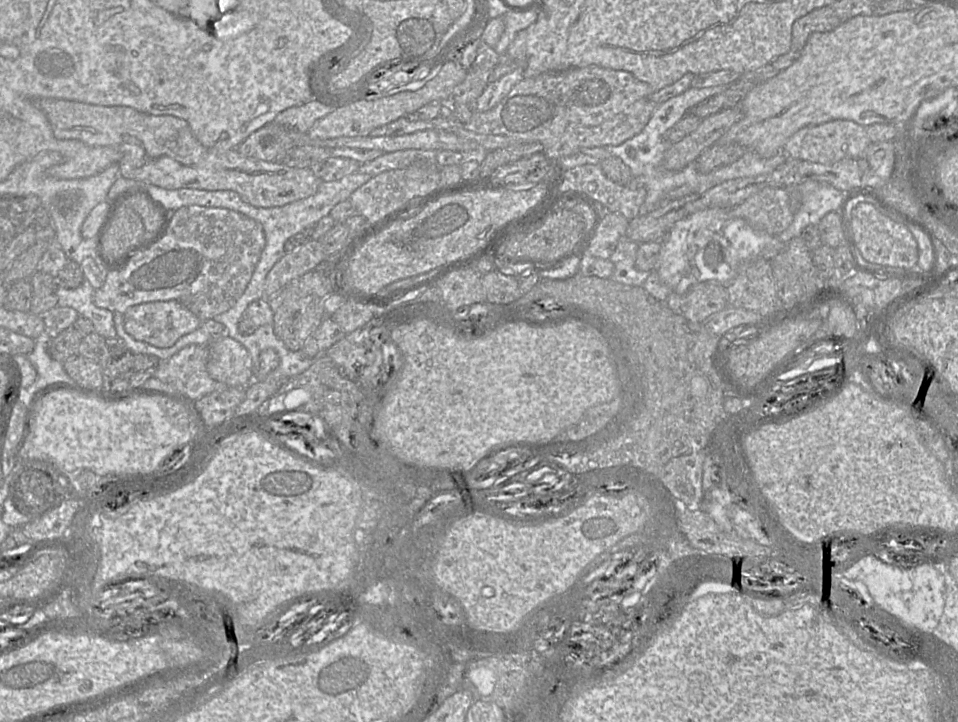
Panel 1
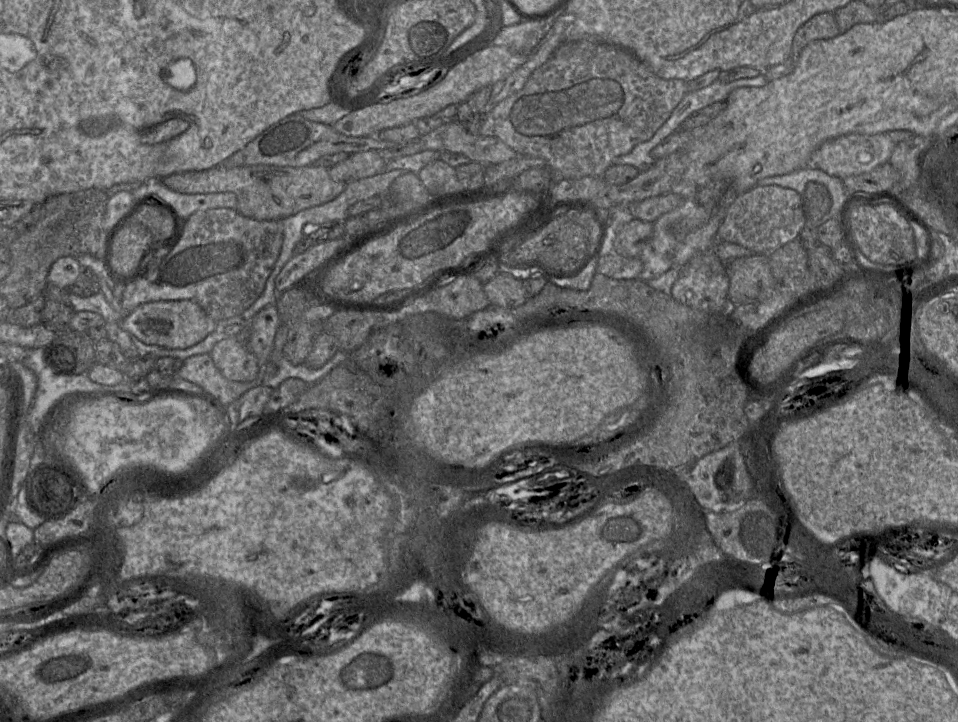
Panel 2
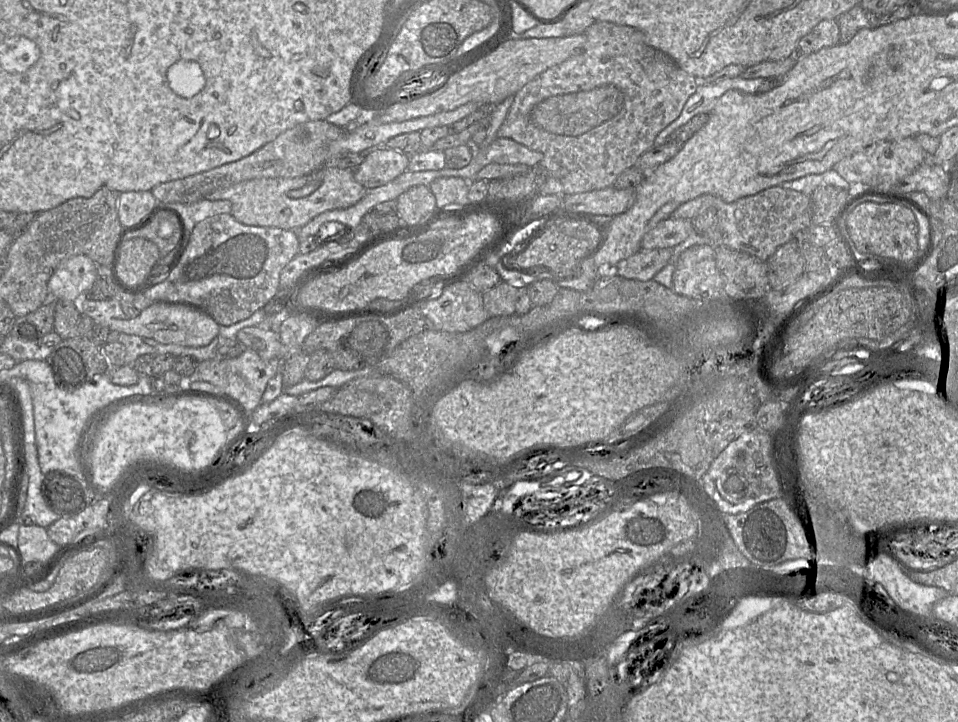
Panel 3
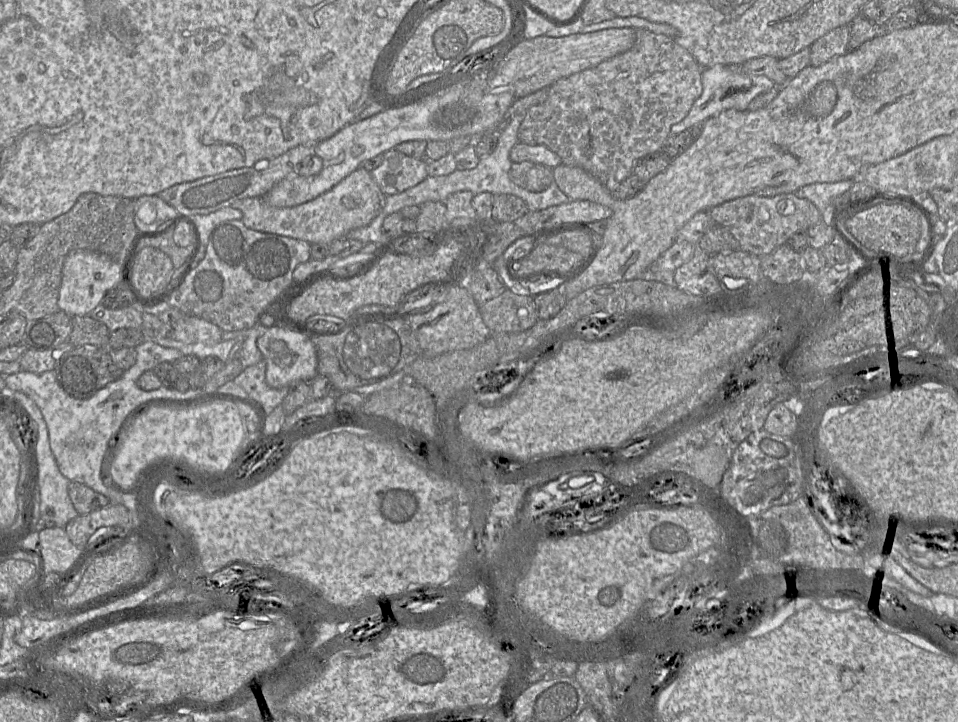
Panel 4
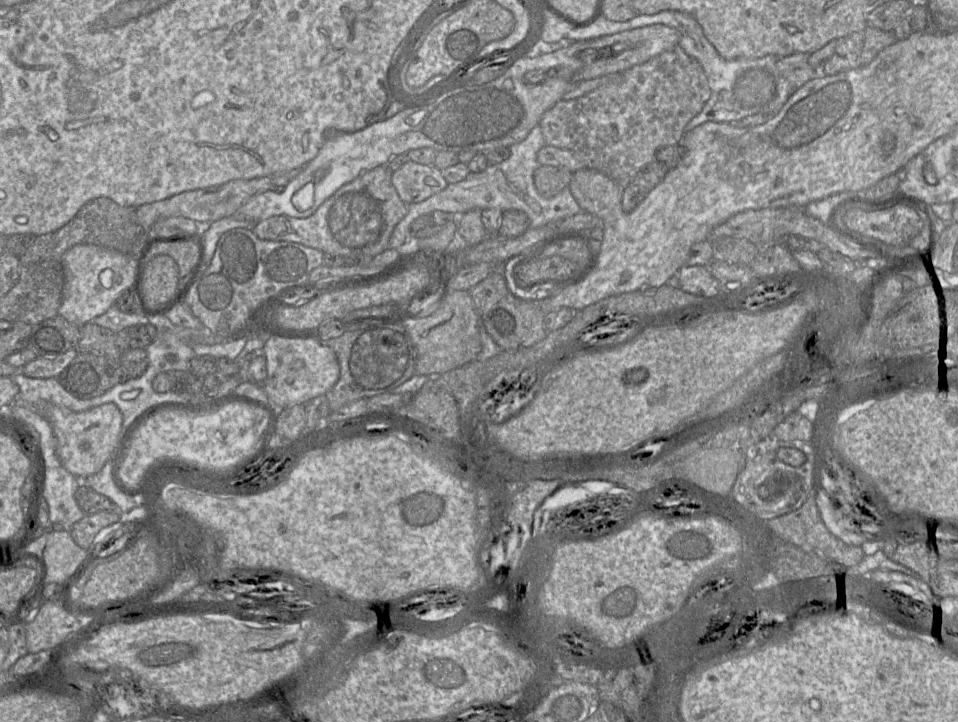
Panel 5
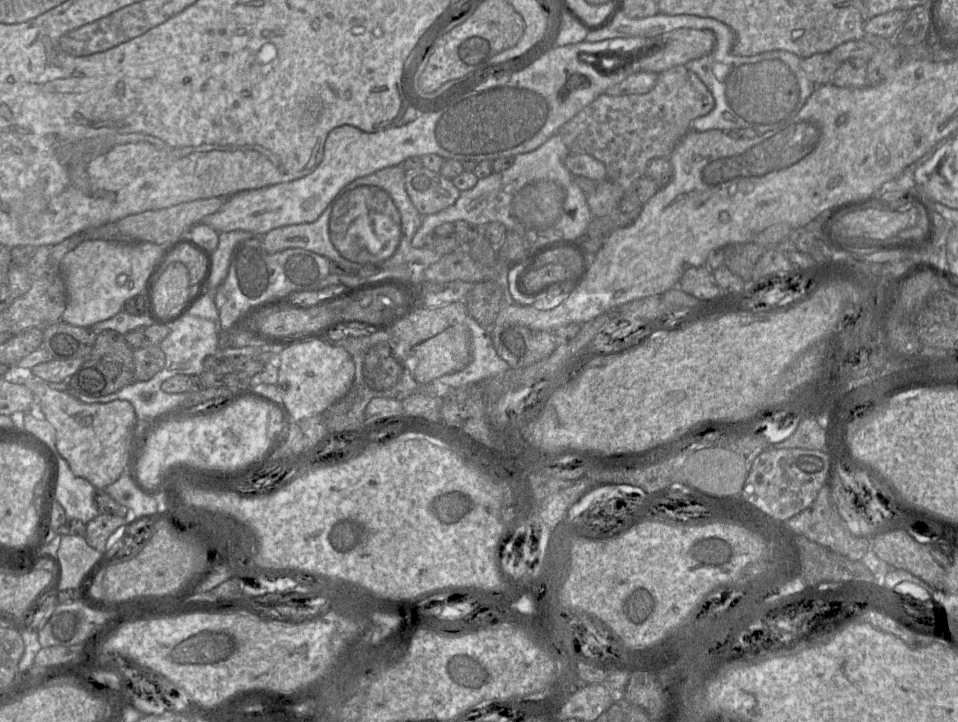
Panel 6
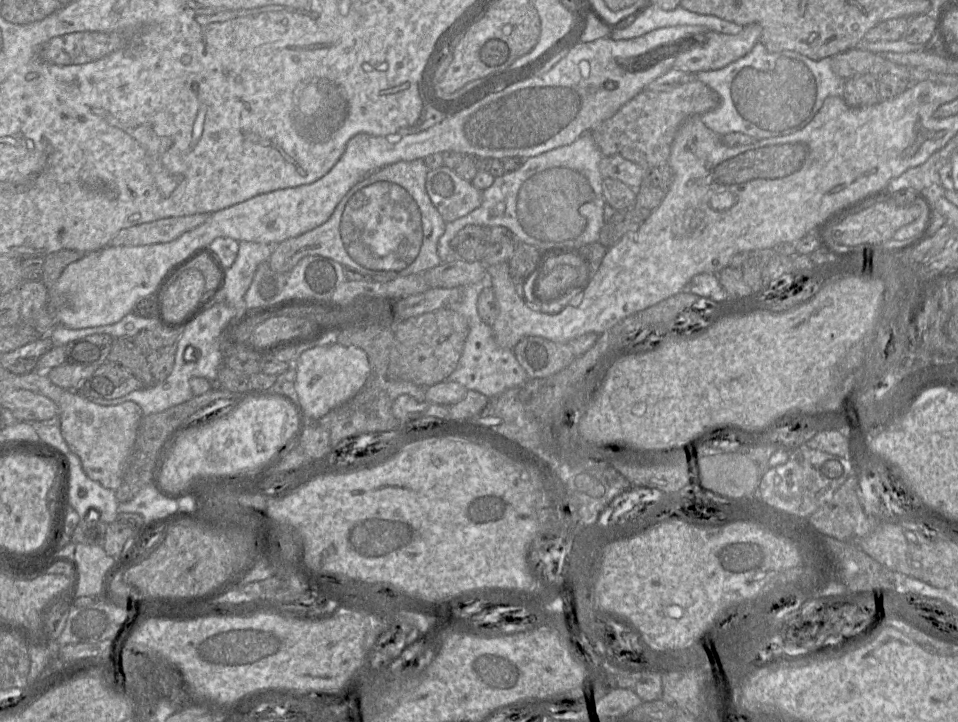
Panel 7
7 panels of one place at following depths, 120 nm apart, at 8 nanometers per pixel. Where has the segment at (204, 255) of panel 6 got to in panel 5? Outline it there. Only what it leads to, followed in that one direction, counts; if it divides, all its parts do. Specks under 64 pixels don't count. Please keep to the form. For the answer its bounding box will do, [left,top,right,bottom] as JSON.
[141,238,202,284]

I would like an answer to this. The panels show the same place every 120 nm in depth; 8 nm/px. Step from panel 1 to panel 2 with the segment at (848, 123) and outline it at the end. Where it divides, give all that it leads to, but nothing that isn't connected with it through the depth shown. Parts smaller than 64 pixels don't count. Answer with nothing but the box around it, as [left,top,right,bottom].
[809,133,895,179]

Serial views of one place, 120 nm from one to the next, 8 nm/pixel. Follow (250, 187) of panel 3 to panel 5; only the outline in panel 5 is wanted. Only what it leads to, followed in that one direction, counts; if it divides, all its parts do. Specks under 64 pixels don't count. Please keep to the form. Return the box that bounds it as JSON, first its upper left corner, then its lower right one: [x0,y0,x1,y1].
[252,165,408,260]

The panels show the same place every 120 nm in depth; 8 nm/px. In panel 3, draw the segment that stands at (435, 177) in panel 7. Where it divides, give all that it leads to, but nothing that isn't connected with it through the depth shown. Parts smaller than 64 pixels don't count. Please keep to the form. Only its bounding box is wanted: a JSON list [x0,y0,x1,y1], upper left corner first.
[353,146,410,189]

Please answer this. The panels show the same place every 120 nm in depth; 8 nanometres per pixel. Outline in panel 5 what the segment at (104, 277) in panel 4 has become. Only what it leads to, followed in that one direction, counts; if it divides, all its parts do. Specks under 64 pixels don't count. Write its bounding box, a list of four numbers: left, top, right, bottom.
[58,244,142,327]

